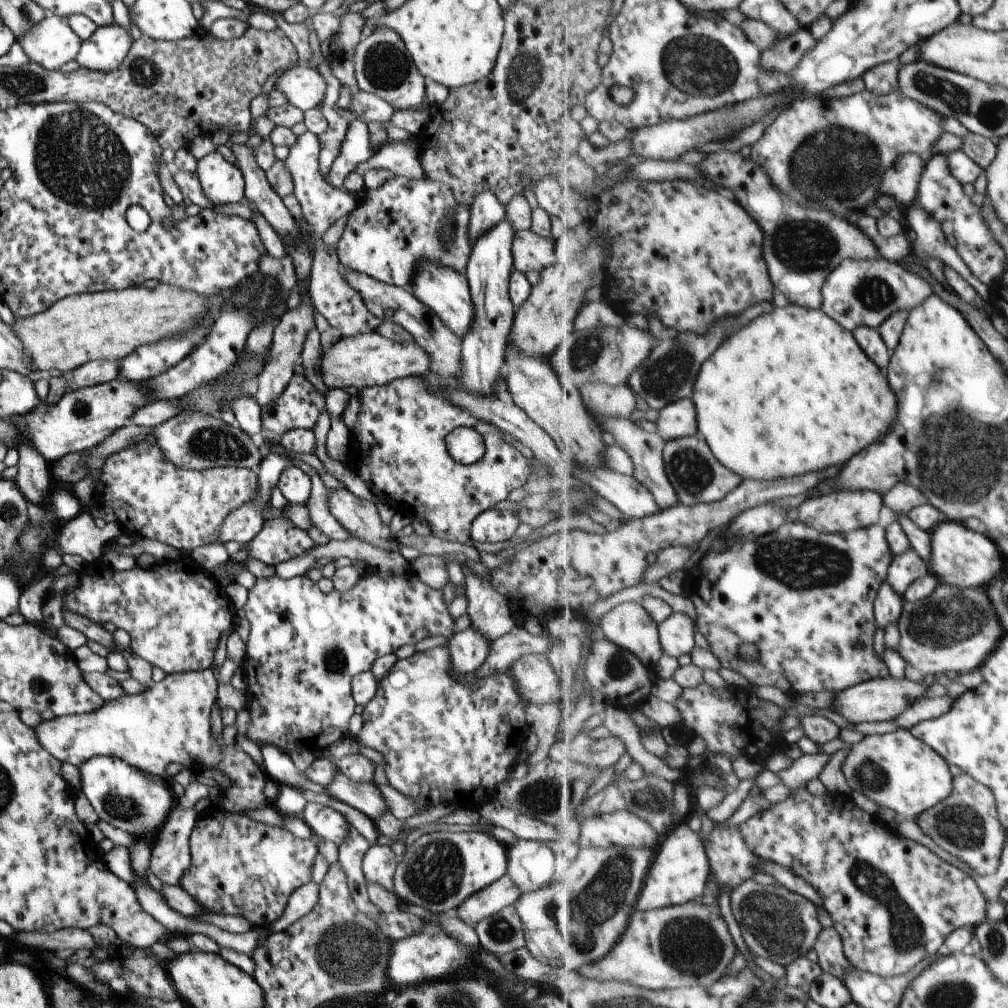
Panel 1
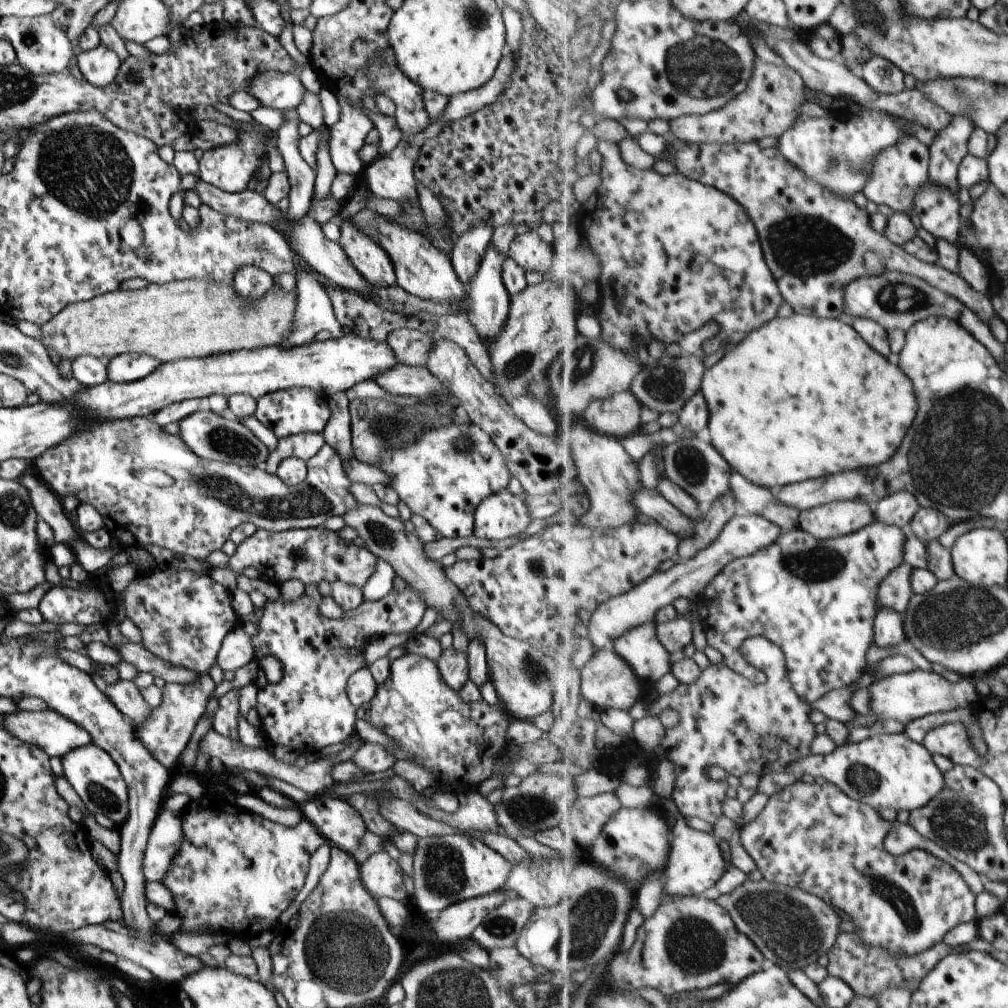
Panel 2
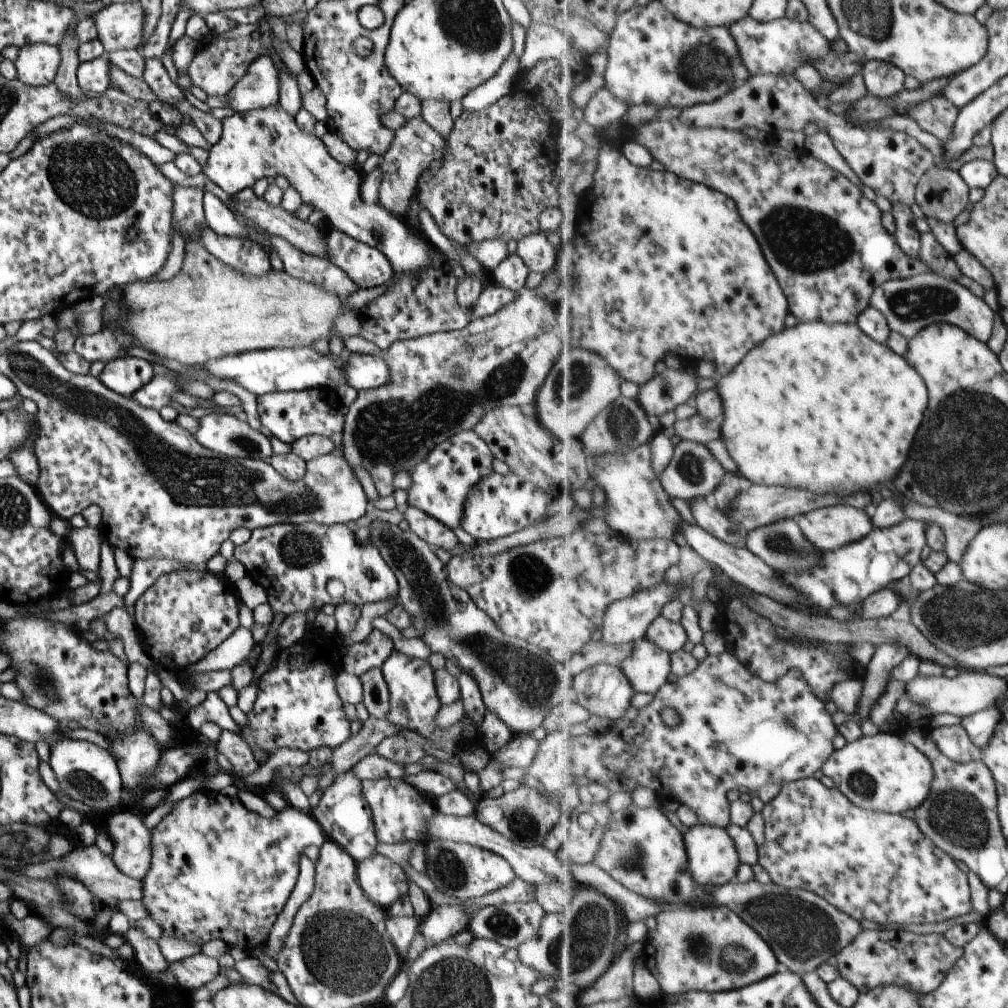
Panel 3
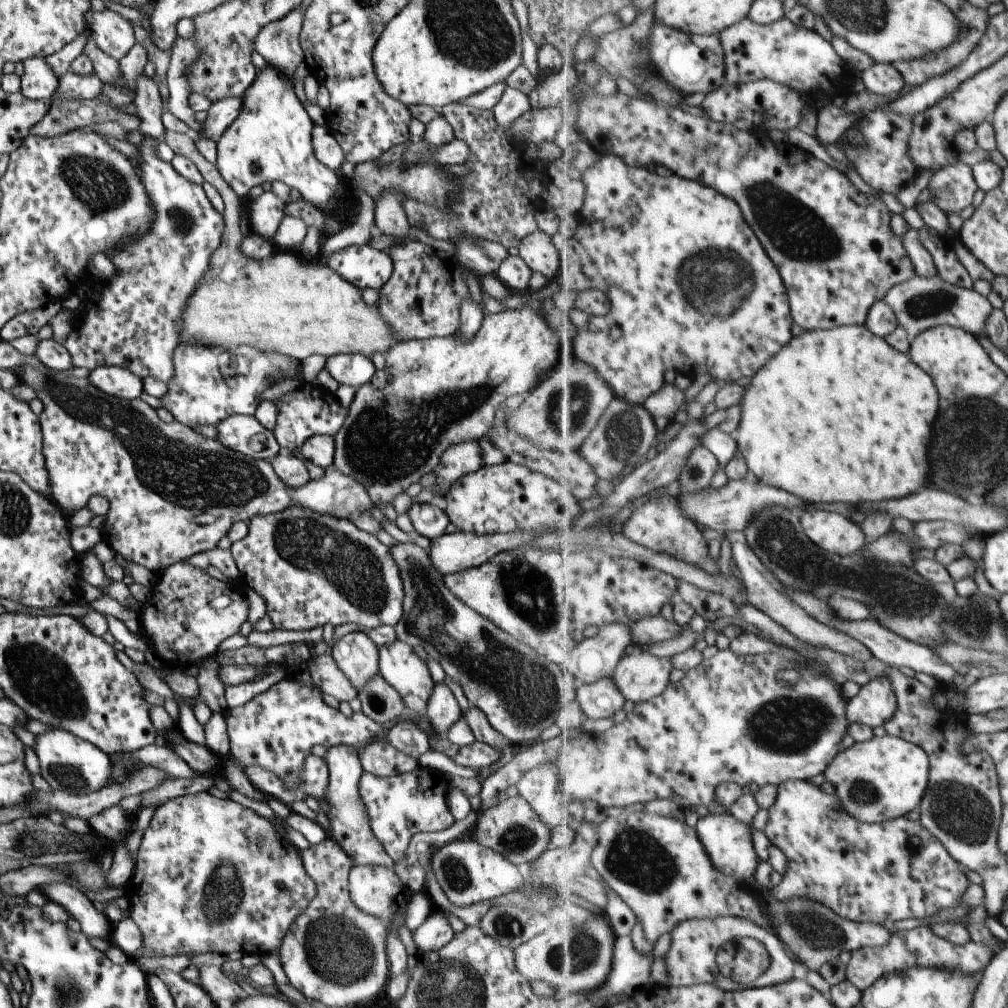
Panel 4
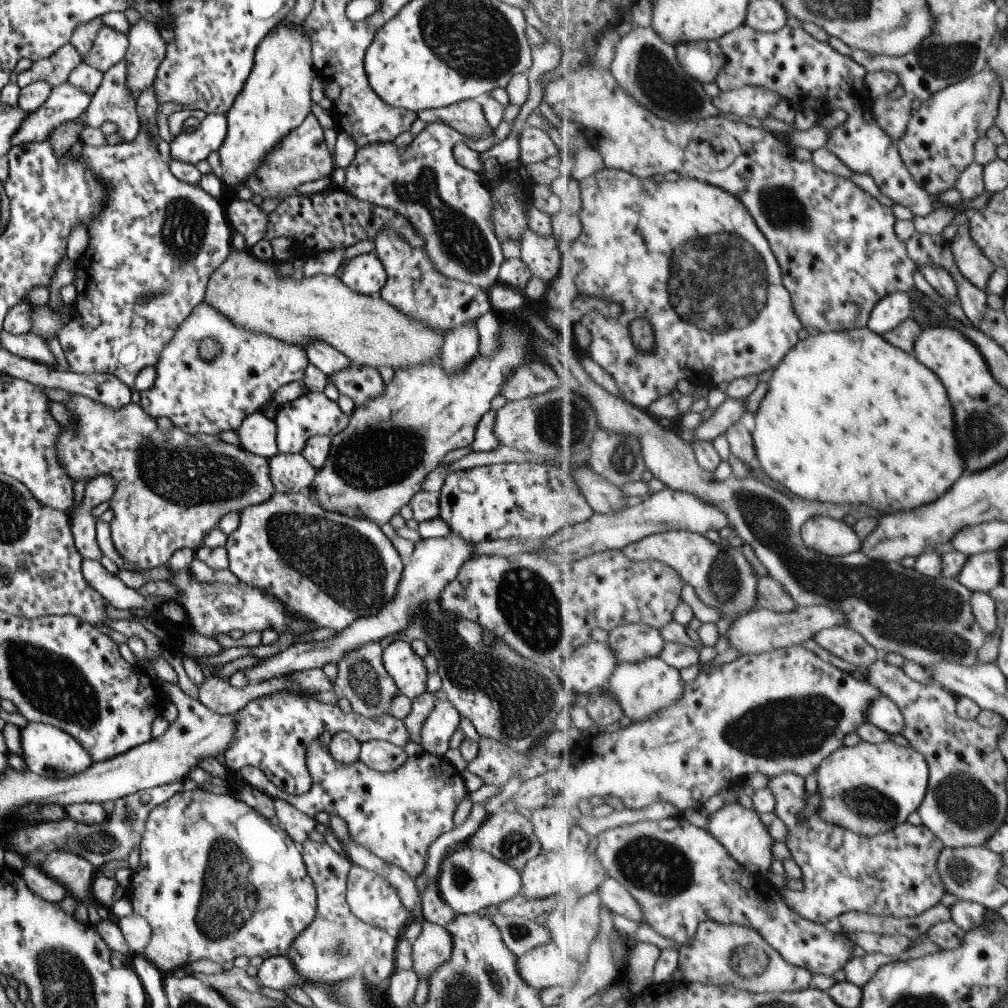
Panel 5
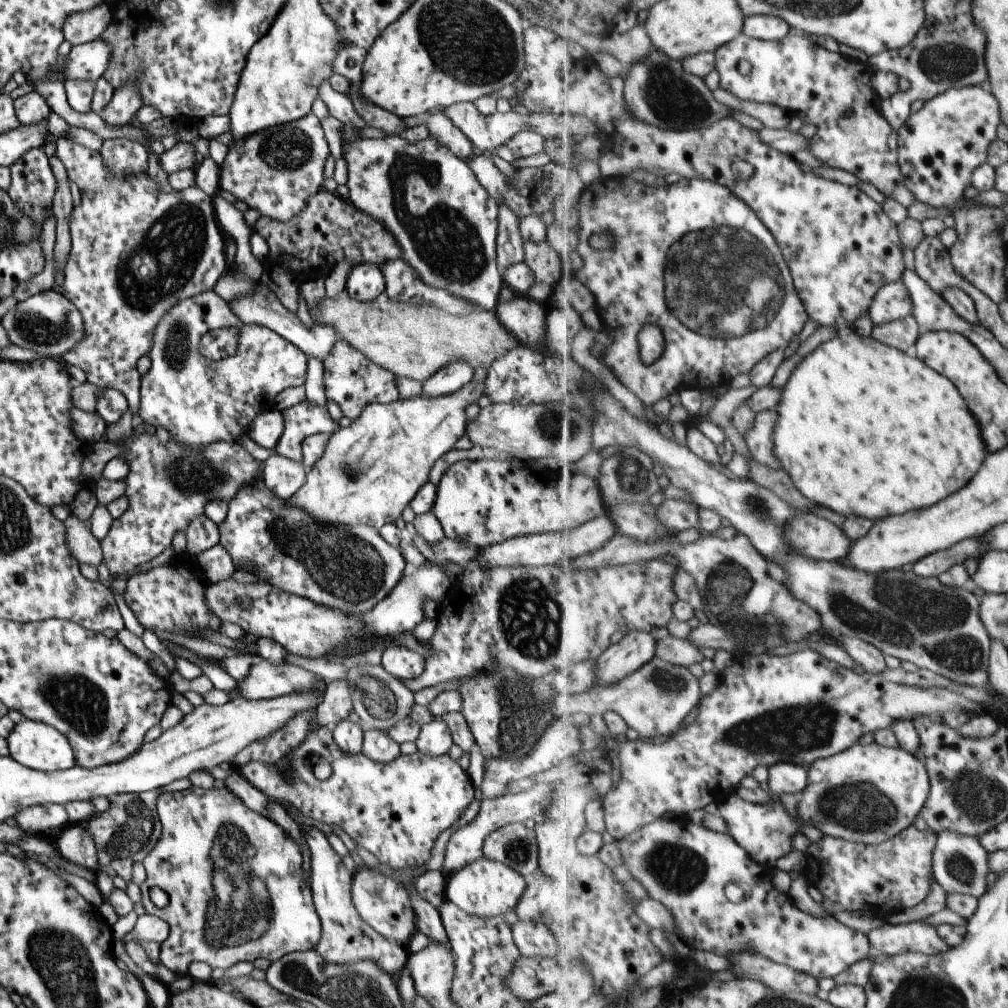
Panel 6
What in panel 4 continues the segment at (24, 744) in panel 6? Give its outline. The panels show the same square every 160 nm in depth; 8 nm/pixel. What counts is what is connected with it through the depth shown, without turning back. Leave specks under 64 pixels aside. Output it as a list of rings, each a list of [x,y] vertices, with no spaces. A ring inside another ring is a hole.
[[[50,727],[42,734],[35,735],[32,749],[39,763],[38,773],[52,790],[87,794],[99,790],[108,782],[111,758],[90,742],[77,738],[65,729]]]

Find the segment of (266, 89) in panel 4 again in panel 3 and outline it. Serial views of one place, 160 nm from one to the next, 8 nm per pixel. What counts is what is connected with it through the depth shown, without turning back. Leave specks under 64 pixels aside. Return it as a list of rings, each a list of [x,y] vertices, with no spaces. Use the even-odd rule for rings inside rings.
[[[278,103],[269,106],[251,109],[242,113],[222,118],[222,133],[215,144],[210,145],[208,157],[202,173],[216,184],[223,192],[234,196],[243,188],[251,188],[254,182],[261,178],[272,176],[282,176],[286,178],[289,186],[296,190],[302,202],[312,206],[313,210],[319,210],[333,228],[339,232],[350,236],[357,242],[362,242],[367,246],[379,249],[391,265],[394,275],[400,277],[405,273],[414,273],[421,269],[426,269],[430,261],[431,246],[425,242],[422,236],[413,231],[405,220],[399,220],[383,210],[377,205],[366,205],[359,194],[359,184],[361,176],[357,167],[343,166],[333,160],[327,154],[323,143],[313,133],[302,131],[294,121],[294,116],[290,115]]]

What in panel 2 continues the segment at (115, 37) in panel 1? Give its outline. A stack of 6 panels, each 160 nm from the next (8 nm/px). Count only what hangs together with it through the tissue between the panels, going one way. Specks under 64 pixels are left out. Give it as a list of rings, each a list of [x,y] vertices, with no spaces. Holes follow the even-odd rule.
[[[101,44],[93,50],[77,53],[74,62],[83,80],[94,87],[107,86],[115,78],[120,65],[118,56]]]

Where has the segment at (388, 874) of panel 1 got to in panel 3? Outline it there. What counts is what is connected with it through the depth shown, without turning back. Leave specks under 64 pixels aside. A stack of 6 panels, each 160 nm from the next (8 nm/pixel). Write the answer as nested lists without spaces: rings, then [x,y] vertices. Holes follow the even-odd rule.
[[[375,854],[356,863],[356,879],[371,904],[387,910],[406,894],[408,879],[402,868],[387,857]]]

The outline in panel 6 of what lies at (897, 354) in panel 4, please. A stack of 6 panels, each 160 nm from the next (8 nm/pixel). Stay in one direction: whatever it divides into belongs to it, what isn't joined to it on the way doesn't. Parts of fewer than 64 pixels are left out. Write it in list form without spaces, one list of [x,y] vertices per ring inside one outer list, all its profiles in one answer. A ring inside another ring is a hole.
[[[853,331],[840,332],[837,338],[821,344],[819,348],[815,348],[813,352],[809,352],[801,364],[795,368],[793,376],[789,378],[789,382],[783,388],[779,406],[777,406],[777,426],[773,432],[773,442],[775,442],[775,456],[777,460],[781,460],[783,471],[787,472],[793,480],[796,488],[807,499],[822,507],[831,508],[833,511],[845,514],[847,516],[865,516],[871,520],[879,520],[879,518],[887,518],[893,514],[905,514],[909,510],[921,510],[921,508],[929,508],[945,498],[949,498],[951,494],[959,492],[961,488],[965,488],[971,478],[979,472],[979,468],[983,466],[987,456],[987,446],[981,434],[981,426],[975,415],[971,414],[967,400],[961,396],[957,386],[944,376],[939,374],[937,370],[933,370],[927,363],[918,357],[906,354],[904,351],[883,344],[872,336],[858,336]]]

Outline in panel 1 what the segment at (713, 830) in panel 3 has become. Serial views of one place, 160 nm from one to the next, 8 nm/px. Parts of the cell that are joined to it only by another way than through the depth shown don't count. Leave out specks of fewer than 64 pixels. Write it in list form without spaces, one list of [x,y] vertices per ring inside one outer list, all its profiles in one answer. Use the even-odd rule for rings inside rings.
[[[683,819],[661,840],[636,908],[645,912],[700,900],[707,893],[709,874],[712,874],[712,864],[703,838],[693,832]]]

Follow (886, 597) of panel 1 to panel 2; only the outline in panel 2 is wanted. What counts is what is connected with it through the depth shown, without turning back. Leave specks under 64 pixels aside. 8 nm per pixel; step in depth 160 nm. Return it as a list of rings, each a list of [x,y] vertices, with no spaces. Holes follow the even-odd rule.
[[[881,609],[874,622],[875,647],[889,648],[907,640],[904,617],[891,609]]]

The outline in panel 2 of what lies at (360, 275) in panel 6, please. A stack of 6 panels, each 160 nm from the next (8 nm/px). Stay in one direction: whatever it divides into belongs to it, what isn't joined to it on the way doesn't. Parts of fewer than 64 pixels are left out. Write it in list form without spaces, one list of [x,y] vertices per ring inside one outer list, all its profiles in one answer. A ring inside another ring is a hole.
[[[349,221],[338,222],[339,238],[336,243],[340,246],[340,250],[346,254],[349,262],[354,269],[373,287],[390,287],[395,285],[395,275],[392,262],[389,260],[385,251],[373,242],[367,235],[353,226]]]

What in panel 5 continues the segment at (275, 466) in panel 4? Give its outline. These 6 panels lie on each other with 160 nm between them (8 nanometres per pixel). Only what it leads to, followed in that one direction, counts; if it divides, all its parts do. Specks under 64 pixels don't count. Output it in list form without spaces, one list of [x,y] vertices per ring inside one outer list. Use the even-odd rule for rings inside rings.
[[[277,453],[268,460],[269,478],[275,493],[298,493],[301,488],[308,488],[316,470],[301,456],[301,453]]]

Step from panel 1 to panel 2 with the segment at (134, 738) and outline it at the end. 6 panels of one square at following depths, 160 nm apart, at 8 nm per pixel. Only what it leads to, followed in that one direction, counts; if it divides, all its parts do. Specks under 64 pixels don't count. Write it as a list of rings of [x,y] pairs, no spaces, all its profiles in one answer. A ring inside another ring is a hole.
[[[208,674],[198,675],[198,678],[190,685],[178,685],[177,683],[165,683],[162,692],[162,702],[152,708],[148,719],[140,725],[134,726],[135,734],[148,748],[148,751],[166,769],[174,769],[179,754],[187,744],[193,727],[202,717],[206,702],[214,689],[213,681]],[[49,708],[41,711],[21,711],[17,709],[11,714],[4,714],[2,716],[2,727],[21,743],[38,746],[48,757],[57,756],[61,758],[69,750],[91,743],[90,736],[85,730]]]

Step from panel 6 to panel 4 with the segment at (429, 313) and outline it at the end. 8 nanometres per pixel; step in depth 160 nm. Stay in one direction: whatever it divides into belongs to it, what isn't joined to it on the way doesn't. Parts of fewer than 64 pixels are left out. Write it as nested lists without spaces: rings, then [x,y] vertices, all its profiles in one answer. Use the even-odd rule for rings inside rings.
[[[166,130],[162,138],[175,155],[188,158],[197,167],[202,179],[215,187],[224,204],[222,212],[224,229],[220,245],[209,257],[209,266],[204,277],[186,302],[178,343],[201,343],[202,345],[220,346],[225,350],[233,345],[249,345],[262,351],[272,350],[290,356],[299,362],[311,355],[321,355],[327,358],[339,353],[360,354],[370,360],[375,353],[385,356],[393,345],[400,343],[396,342],[388,322],[379,314],[376,303],[367,305],[361,299],[360,290],[329,267],[314,264],[314,262],[301,264],[297,255],[289,252],[272,254],[269,258],[259,260],[245,256],[240,247],[242,241],[241,228],[239,228],[241,200],[221,178],[217,167],[209,163],[195,149],[191,133]]]

